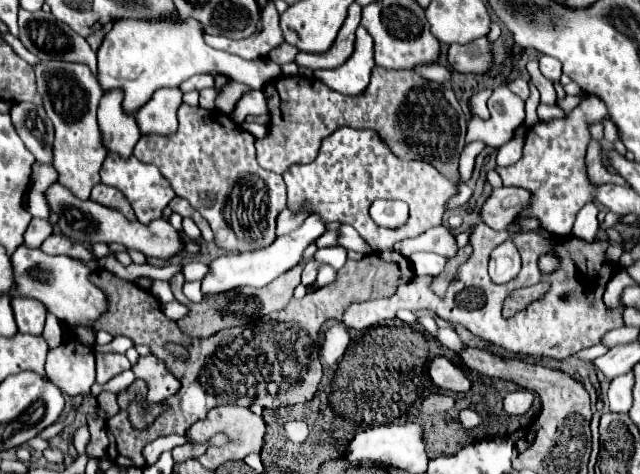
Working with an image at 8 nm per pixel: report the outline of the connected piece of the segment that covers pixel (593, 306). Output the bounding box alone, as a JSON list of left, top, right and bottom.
[342,223,624,359]

